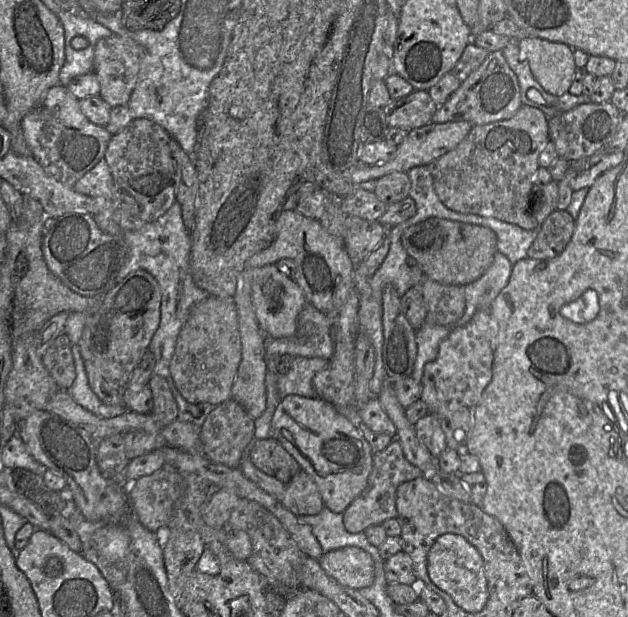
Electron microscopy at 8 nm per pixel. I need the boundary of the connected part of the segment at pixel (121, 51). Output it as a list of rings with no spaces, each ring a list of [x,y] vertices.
[[[110,34],[95,44],[93,74],[100,85],[99,97],[111,108],[127,106],[136,85],[144,48],[133,39],[119,34]]]

